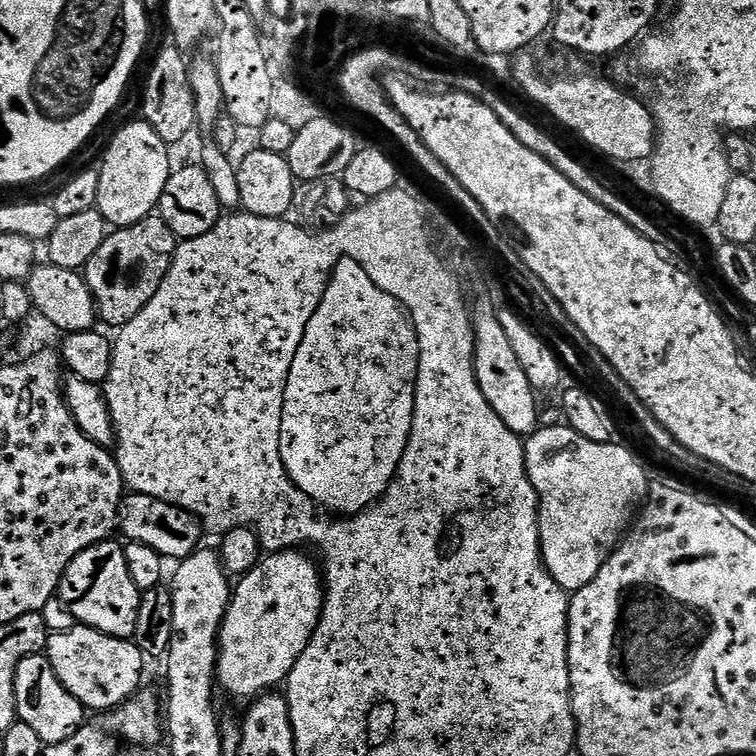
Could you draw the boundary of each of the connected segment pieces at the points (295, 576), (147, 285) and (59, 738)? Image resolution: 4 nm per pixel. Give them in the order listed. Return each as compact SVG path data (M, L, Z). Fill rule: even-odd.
M289 550L265 555L254 570L235 581L232 601L228 603L226 618L220 627L220 657L216 663L219 687L243 702L283 685L294 670L302 650L310 642L324 613L324 577L321 569L304 550Z
M153 214L134 226L109 231L108 236L98 246L94 258L82 269L84 280L96 299L98 316L112 327L112 330L125 328L133 318L158 294L158 286L166 278L176 253L177 236L170 226Z
M47 655L22 658L16 675L15 690L18 698L19 723L31 726L38 734L38 738L42 738L45 746L66 742L66 738L74 738L74 734L78 734L78 730L84 727L84 705L78 702L78 698L74 698L74 694L70 694L70 690L66 690L66 686L62 686Z

